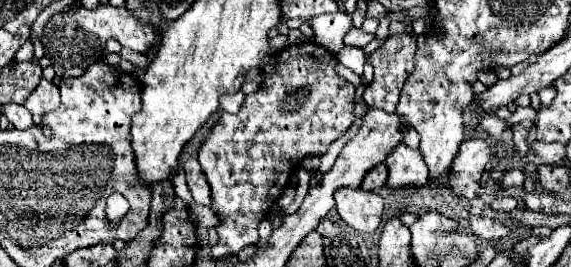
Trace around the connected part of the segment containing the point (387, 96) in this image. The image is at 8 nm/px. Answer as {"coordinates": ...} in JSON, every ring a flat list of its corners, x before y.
{"coordinates":[[399,34,399,36,389,36,385,40,385,44,371,54,369,60,371,60,373,68,375,68,375,76,373,76,373,82,367,86,367,90,363,94,363,100,367,102,369,108,381,108,381,110,385,110,389,114,395,112,399,92,401,92,405,80,415,70,415,50,417,50,415,38,409,38,407,34]]}

